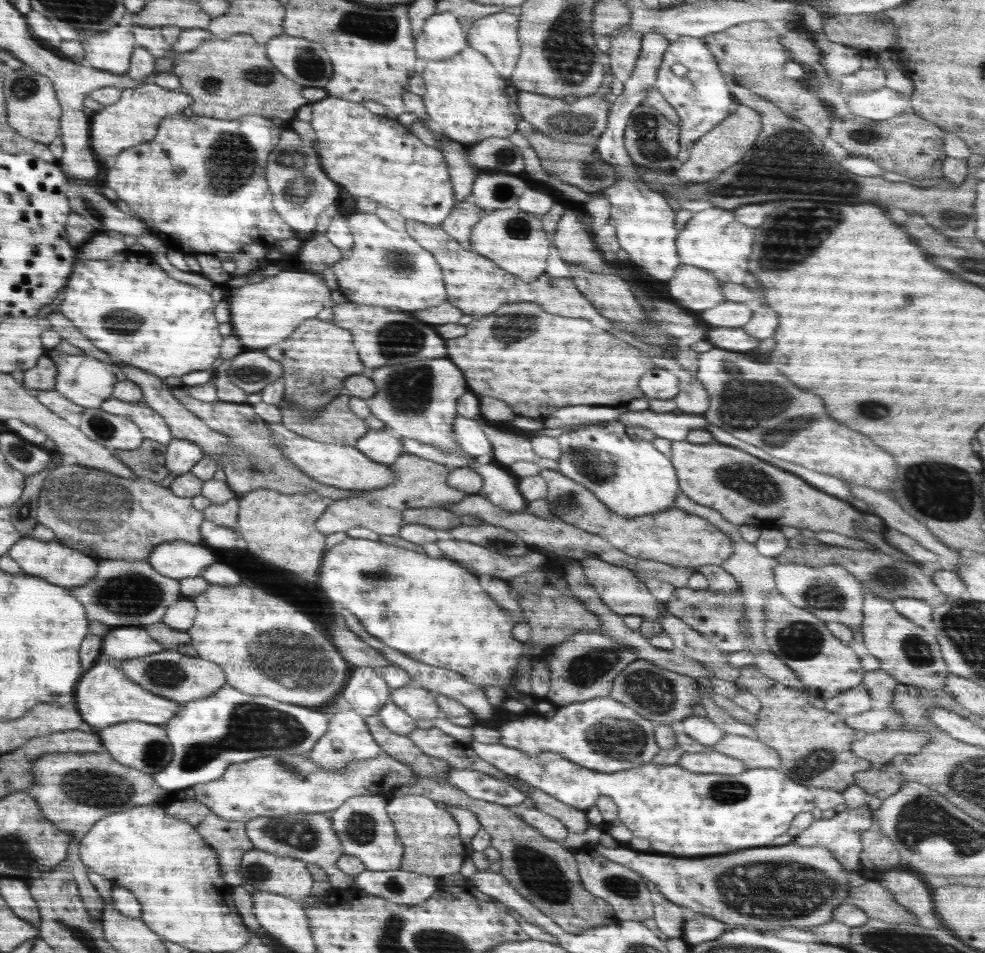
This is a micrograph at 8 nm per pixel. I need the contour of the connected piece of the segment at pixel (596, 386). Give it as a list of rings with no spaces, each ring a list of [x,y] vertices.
[[[518,302],[500,306],[494,314],[472,320],[466,326],[466,336],[450,340],[450,360],[462,370],[466,384],[482,394],[508,402],[514,412],[540,412],[578,404],[622,404],[642,398],[638,388],[640,376],[654,368],[654,362],[638,348],[618,340],[610,332],[594,328],[582,318],[562,318],[542,312],[538,303]]]

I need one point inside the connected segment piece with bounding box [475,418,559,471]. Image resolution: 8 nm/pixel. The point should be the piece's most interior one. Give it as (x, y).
(509, 447)

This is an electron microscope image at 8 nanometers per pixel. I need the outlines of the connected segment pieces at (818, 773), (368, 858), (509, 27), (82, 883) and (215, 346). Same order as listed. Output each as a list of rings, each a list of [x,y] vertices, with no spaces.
[[[754,665],[743,666],[735,684],[748,690],[761,702],[758,721],[752,725],[755,730],[752,738],[777,752],[781,758],[779,770],[790,780],[812,788],[842,792],[847,786],[855,784],[857,772],[871,767],[869,760],[852,752],[851,744],[858,735],[855,730],[839,714],[810,706],[802,696],[802,690],[768,678]]]
[[[392,793],[358,795],[347,798],[337,810],[328,814],[332,830],[340,840],[343,855],[361,860],[366,870],[398,870],[402,862],[404,848],[386,812],[387,802]]]
[[[502,10],[475,20],[472,23],[472,28],[470,28],[468,34],[466,34],[466,40],[472,48],[476,48],[478,52],[482,52],[482,54],[488,56],[488,60],[492,62],[492,66],[498,70],[500,76],[510,78],[510,74],[512,74],[512,70],[514,70],[514,66],[516,66],[516,62],[518,62],[518,56],[520,56],[521,53],[518,34],[516,34],[518,27],[519,16]]]
[[[106,750],[101,753],[49,754],[34,764],[32,773],[36,774],[36,781],[29,786],[27,793],[37,802],[44,819],[58,824],[62,831],[74,831],[77,835],[68,848],[66,860],[61,864],[67,866],[74,874],[79,895],[88,915],[100,921],[105,903],[88,879],[86,870],[89,868],[81,861],[82,838],[85,838],[86,833],[102,821],[102,818],[126,812],[135,806],[162,802],[160,798],[170,792],[160,788],[151,774],[123,765]]]
[[[128,250],[122,252],[124,254],[116,254],[110,260],[77,261],[78,270],[74,270],[74,278],[69,278],[70,286],[65,285],[66,292],[55,304],[55,311],[69,318],[80,333],[103,352],[114,354],[113,357],[120,358],[122,362],[138,366],[160,378],[182,377],[194,370],[210,368],[218,360],[222,344],[210,294],[170,278],[150,258],[128,256]]]

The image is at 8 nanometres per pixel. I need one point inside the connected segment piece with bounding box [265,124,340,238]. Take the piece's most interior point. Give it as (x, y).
(300, 188)

